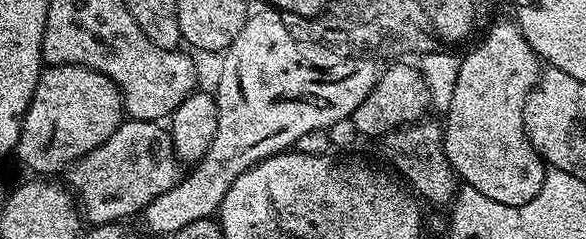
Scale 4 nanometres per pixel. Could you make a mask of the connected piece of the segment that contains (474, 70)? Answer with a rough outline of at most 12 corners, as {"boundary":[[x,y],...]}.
{"boundary":[[518,23],[460,59],[443,149],[466,187],[525,206],[548,165],[523,124],[541,61]]}

